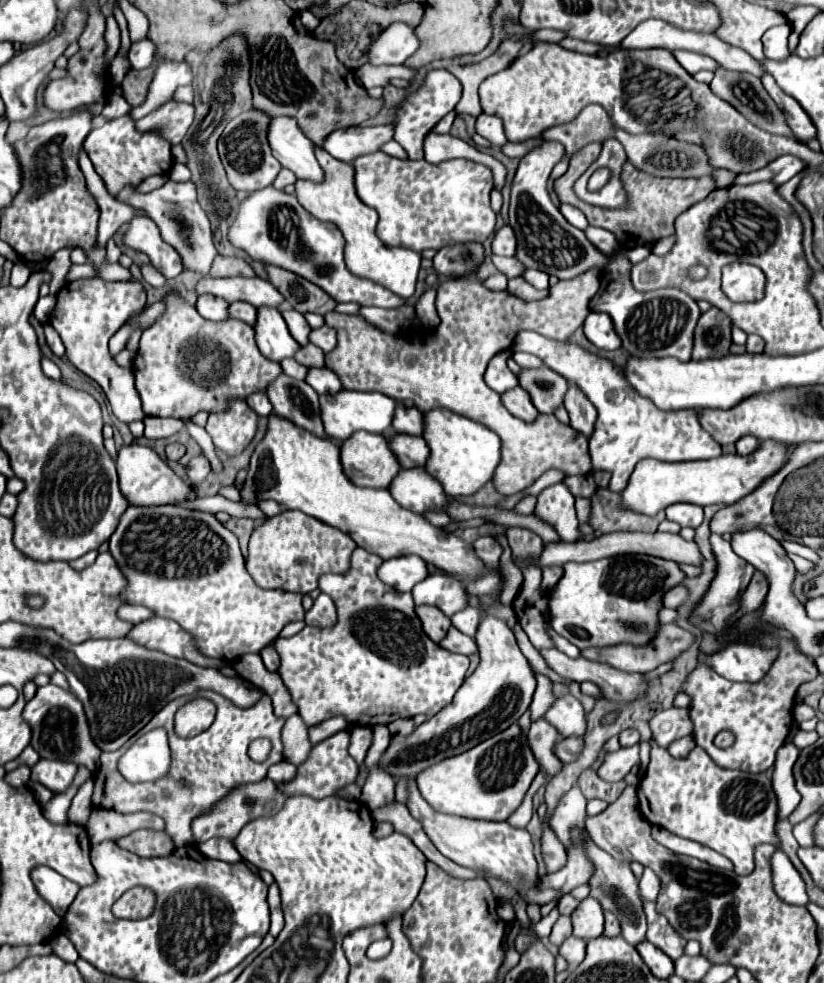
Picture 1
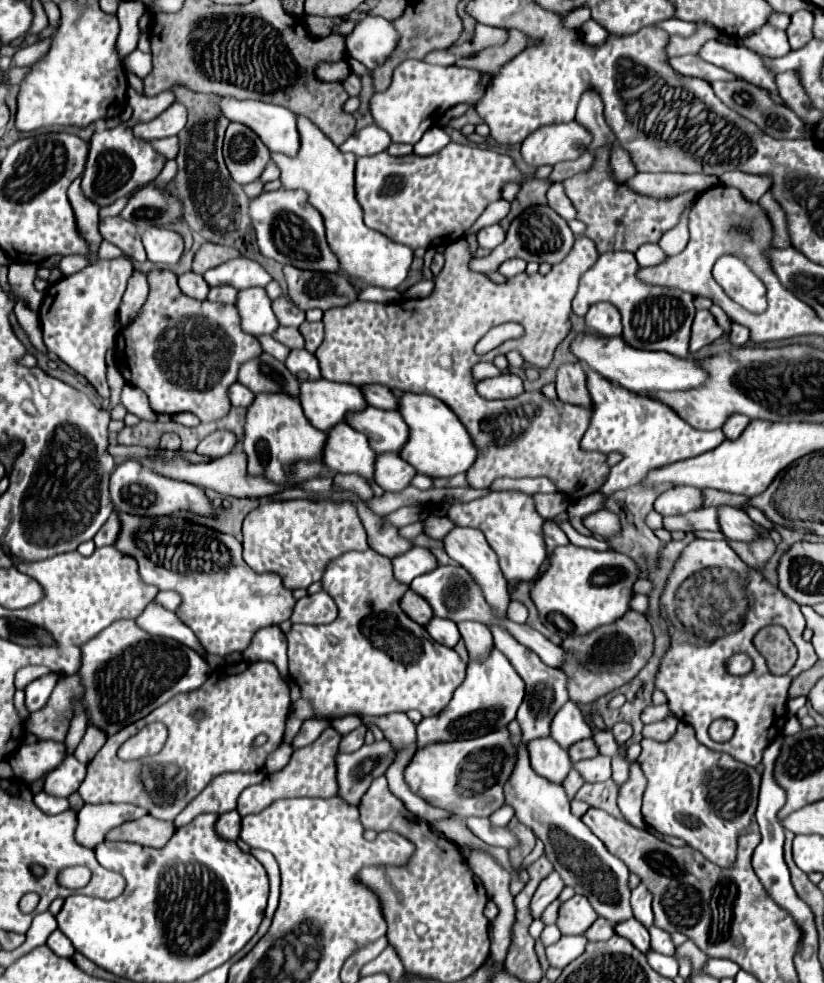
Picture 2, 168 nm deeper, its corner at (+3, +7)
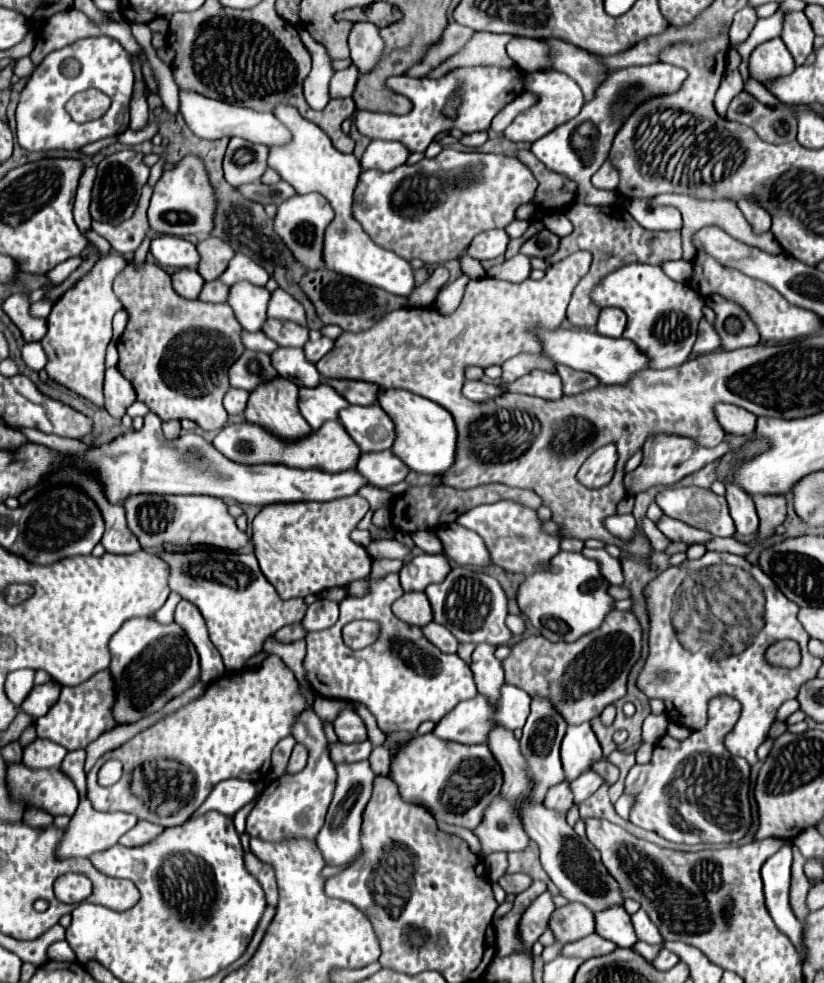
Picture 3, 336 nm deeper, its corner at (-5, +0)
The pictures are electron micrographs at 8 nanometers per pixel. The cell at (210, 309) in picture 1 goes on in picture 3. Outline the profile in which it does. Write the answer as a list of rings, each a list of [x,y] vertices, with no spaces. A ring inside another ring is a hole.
[[[180,269],[178,273],[172,275],[172,283],[176,293],[182,295],[184,299],[198,299],[204,287],[204,279],[198,275],[196,269]]]

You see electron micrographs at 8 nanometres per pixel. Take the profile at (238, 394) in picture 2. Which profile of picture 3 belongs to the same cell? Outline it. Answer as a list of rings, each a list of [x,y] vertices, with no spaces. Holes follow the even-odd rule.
[[[230,389],[224,397],[224,407],[228,411],[228,415],[242,415],[246,409],[250,393],[242,391],[242,389]]]

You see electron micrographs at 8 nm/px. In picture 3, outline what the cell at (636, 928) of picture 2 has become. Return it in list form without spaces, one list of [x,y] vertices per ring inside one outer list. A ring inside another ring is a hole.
[[[612,907],[610,911],[602,911],[602,915],[596,915],[596,923],[598,933],[606,939],[612,939],[618,947],[634,947],[638,943],[638,935],[624,907]]]

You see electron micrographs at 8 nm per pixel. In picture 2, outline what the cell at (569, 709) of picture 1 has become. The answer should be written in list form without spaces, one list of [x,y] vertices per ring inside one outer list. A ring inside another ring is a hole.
[[[566,702],[558,716],[552,720],[552,734],[550,734],[562,748],[570,748],[570,744],[576,744],[578,740],[592,738],[590,726],[584,722],[584,716],[580,708],[574,702]]]

